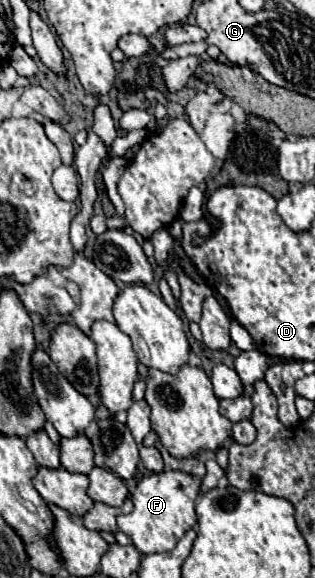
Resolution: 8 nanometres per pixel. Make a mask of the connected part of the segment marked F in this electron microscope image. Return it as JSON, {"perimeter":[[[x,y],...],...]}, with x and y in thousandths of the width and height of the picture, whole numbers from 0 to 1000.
{"perimeter":[[[537,813],[537,817],[473,820],[435,837],[429,851],[416,855],[429,875],[422,886],[378,893],[371,910],[422,934],[429,948],[448,958],[537,955],[556,948],[556,941],[581,931],[594,917],[625,910],[619,865],[632,855],[638,855],[638,827],[600,817]]]}

